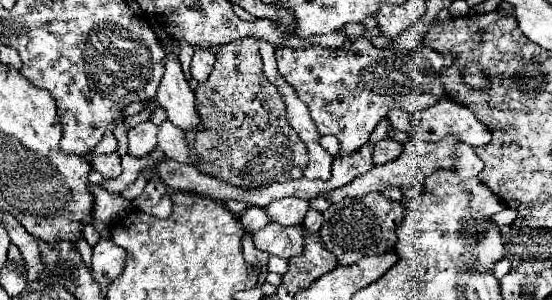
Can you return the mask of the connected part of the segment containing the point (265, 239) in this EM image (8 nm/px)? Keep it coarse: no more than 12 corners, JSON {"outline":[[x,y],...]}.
{"outline":[[269,222],[253,232],[259,250],[279,258],[303,252],[303,226]]}

